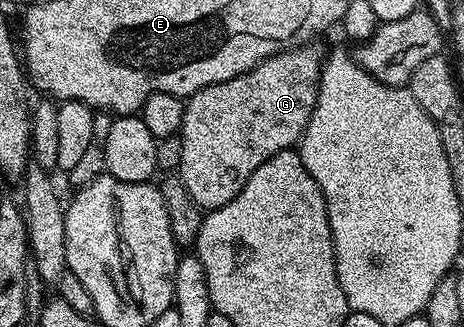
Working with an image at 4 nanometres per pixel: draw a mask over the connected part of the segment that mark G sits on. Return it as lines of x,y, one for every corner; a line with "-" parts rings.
315,44
293,46
265,59
233,80
201,88
186,99
183,128
178,135
181,140
181,164
177,174
199,207
208,211
229,204
229,200
242,192
249,176
253,176
265,160
277,156
277,152
292,149
302,139
317,104
319,76
323,72
324,61
324,51
319,51

